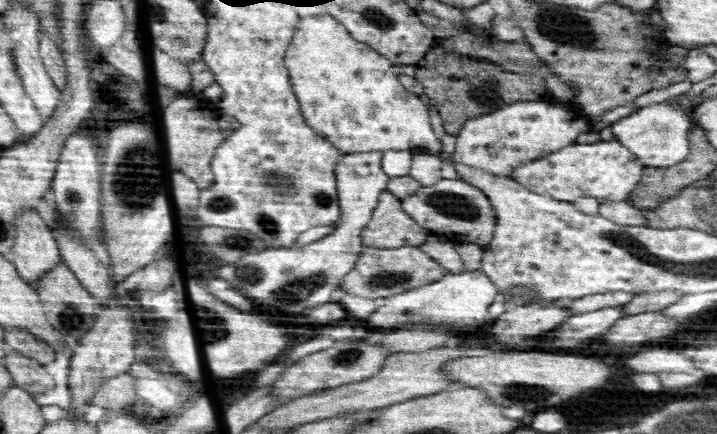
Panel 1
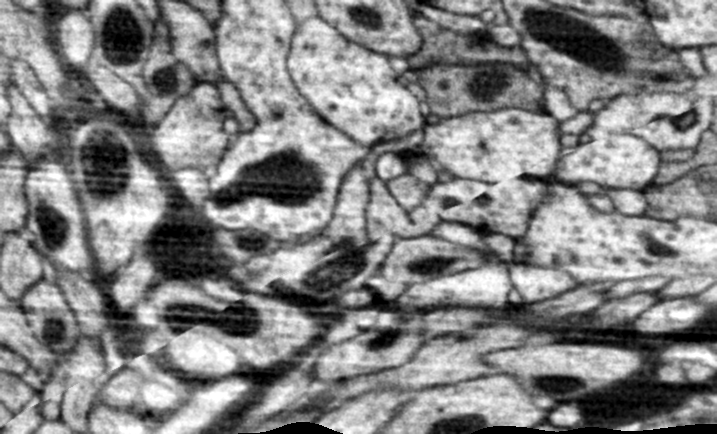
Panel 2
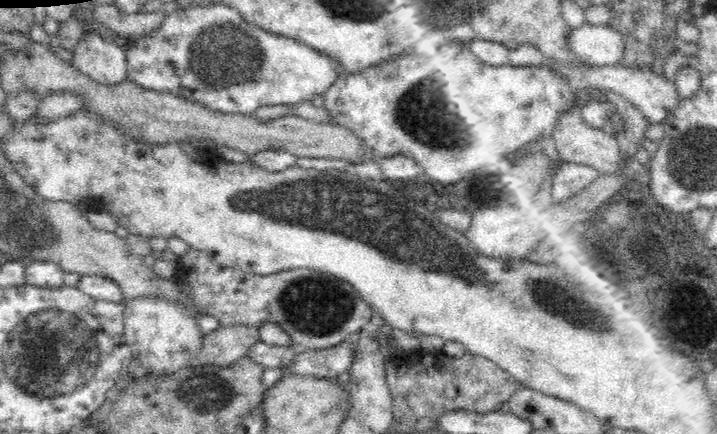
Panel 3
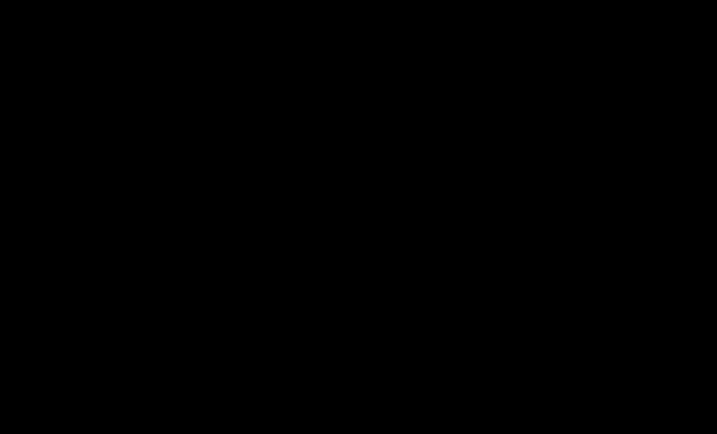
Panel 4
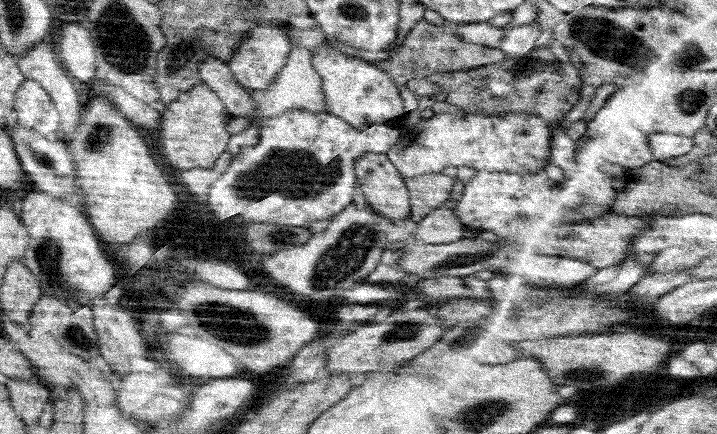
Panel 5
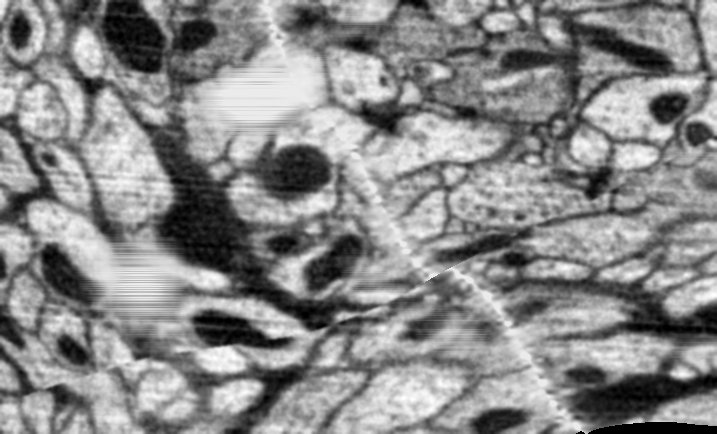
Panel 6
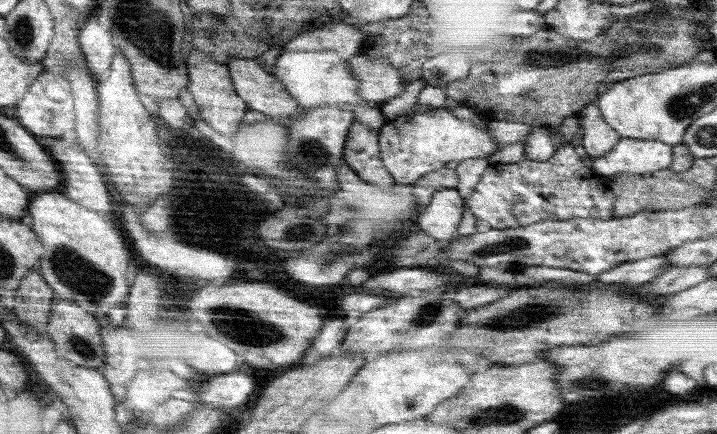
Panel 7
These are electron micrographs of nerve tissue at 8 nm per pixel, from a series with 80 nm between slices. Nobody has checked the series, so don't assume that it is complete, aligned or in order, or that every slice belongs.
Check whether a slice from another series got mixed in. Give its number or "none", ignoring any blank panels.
3

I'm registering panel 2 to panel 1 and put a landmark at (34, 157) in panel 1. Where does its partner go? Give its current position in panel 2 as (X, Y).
(7, 165)

